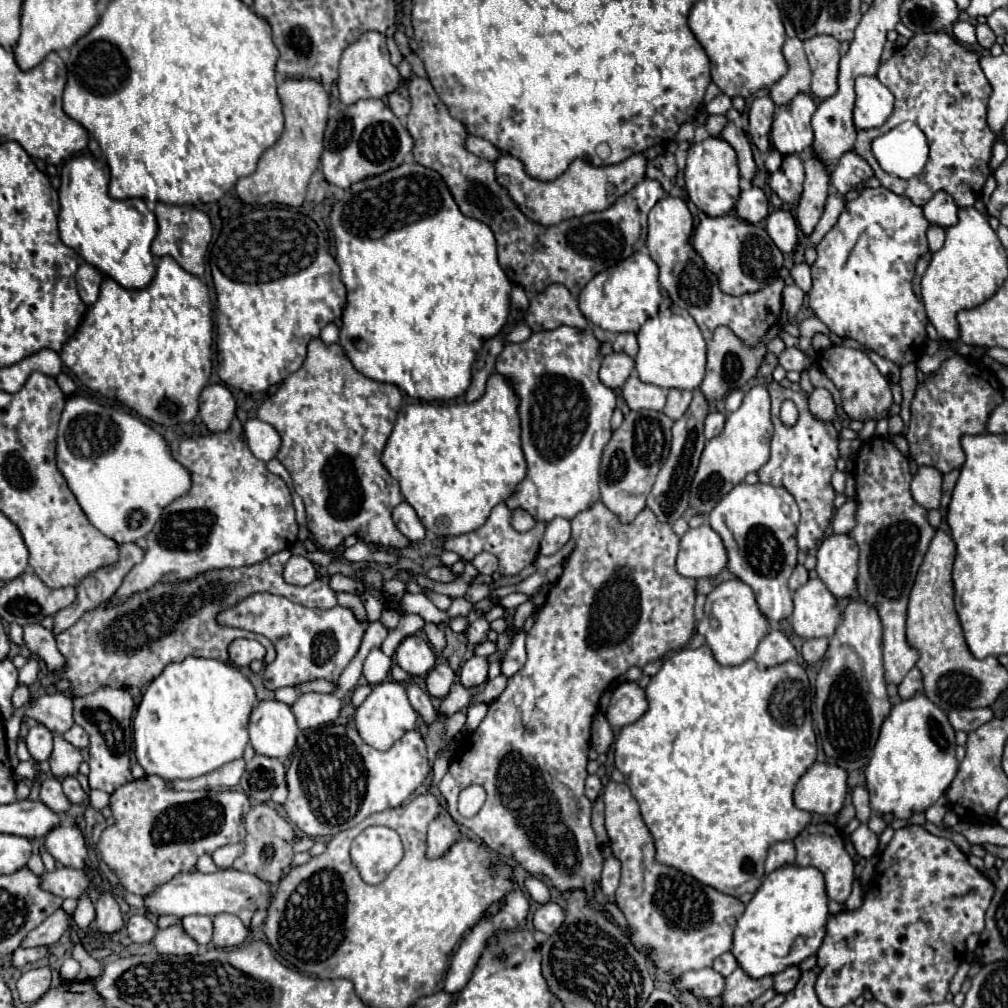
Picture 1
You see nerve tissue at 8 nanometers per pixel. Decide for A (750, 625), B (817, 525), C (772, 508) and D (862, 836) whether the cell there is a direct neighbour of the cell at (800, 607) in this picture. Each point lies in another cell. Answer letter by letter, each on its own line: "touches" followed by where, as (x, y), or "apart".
A: apart
B: apart
C: touches (792, 605)
D: apart

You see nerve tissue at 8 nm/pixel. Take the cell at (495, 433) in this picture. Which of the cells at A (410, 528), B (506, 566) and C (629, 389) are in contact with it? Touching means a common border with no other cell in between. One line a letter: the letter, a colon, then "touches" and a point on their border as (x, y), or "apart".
A: touches (416, 514)
B: touches (478, 527)
C: apart

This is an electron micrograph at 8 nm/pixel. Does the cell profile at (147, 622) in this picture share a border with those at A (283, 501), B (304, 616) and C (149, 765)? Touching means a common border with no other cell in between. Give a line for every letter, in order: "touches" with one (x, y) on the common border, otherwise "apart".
A: touches (200, 573)
B: touches (261, 634)
C: touches (182, 661)

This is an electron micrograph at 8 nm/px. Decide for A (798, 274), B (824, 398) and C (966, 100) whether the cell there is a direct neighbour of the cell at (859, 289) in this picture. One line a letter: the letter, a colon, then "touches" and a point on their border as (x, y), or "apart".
A: touches (810, 279)
B: apart
C: touches (902, 195)

